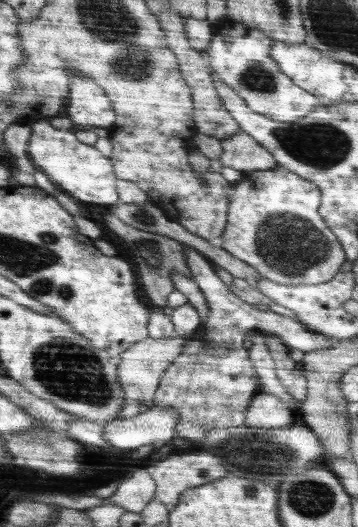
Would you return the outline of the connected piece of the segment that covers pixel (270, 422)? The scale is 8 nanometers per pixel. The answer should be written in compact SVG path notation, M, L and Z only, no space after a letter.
M258 393L246 410L245 425L249 427L282 428L296 422L284 401L273 394Z

